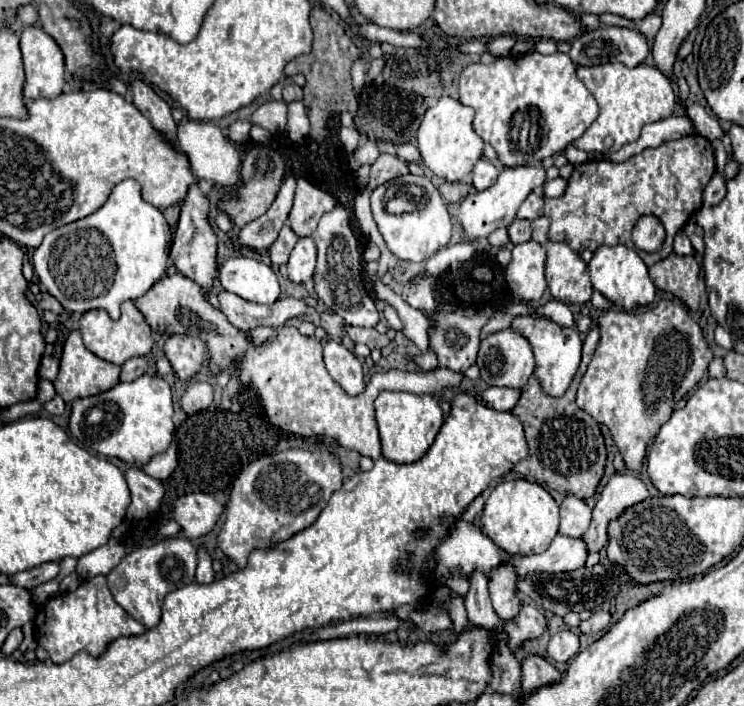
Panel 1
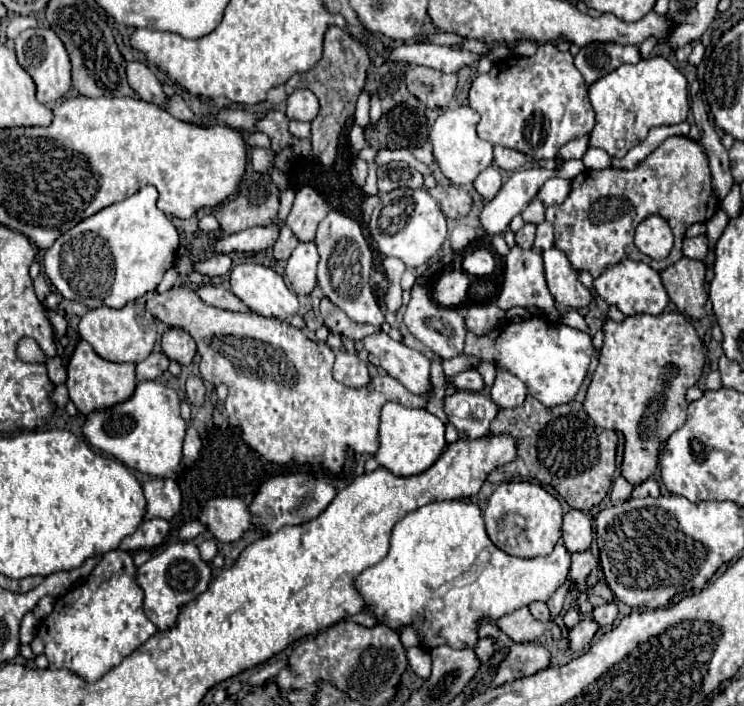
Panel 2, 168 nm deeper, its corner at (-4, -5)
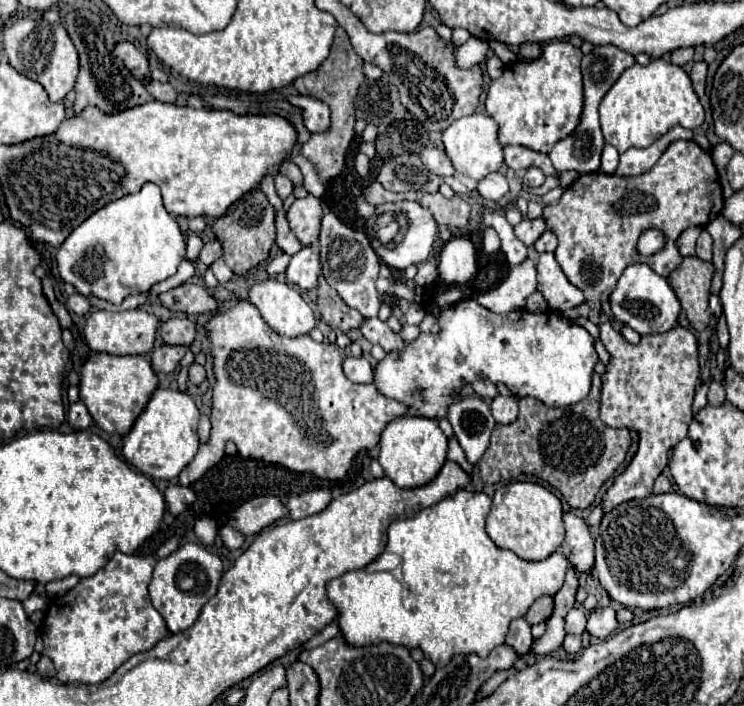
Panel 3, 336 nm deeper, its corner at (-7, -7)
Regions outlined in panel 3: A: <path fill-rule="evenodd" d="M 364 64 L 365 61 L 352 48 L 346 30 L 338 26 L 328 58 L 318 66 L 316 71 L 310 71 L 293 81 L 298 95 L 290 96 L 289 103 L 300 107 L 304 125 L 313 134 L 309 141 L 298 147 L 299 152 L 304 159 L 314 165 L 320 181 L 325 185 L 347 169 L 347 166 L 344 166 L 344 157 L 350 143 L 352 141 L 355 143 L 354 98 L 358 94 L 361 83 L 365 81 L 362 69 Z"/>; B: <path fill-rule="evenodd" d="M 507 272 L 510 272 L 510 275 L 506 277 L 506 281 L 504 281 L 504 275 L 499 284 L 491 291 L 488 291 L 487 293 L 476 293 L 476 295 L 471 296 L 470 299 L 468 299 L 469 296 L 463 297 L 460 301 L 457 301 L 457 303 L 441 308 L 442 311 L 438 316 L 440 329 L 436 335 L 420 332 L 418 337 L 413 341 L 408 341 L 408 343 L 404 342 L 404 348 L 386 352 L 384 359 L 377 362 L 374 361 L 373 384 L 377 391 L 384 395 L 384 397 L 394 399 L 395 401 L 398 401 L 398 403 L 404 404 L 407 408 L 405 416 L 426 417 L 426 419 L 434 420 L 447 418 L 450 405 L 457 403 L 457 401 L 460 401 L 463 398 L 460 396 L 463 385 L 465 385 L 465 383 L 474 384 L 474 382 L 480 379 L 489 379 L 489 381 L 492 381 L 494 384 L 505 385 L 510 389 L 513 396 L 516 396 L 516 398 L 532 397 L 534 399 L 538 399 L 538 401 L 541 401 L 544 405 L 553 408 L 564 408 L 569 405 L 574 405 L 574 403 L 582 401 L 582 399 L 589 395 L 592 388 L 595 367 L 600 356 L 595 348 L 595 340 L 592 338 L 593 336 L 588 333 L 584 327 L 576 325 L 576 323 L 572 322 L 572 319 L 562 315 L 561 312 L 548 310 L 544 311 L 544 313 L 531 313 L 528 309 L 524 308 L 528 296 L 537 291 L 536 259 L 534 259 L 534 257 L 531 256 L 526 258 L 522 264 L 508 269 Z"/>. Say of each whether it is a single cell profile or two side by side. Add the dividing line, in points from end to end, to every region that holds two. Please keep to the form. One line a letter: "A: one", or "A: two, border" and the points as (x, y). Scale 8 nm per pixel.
A: two, border (298, 94), (320, 99), (329, 108), (330, 126), (323, 132), (313, 134)
B: two, border (474, 296), (482, 306), (500, 314), (523, 308)

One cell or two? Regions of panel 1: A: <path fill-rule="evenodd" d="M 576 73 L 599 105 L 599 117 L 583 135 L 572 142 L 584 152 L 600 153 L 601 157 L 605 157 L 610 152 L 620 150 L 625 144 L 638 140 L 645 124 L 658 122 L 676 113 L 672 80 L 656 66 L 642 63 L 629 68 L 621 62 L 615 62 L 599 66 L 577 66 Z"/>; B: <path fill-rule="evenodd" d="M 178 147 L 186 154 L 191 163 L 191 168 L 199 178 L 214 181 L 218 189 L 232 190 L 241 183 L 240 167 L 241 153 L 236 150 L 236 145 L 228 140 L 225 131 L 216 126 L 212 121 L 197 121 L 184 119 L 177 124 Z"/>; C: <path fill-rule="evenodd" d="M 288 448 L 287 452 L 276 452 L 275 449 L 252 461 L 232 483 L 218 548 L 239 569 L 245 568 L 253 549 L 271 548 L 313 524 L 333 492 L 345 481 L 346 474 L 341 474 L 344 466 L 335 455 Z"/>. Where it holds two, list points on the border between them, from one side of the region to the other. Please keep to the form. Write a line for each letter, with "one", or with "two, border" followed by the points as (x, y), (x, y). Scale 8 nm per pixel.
A: one
B: one
C: one

